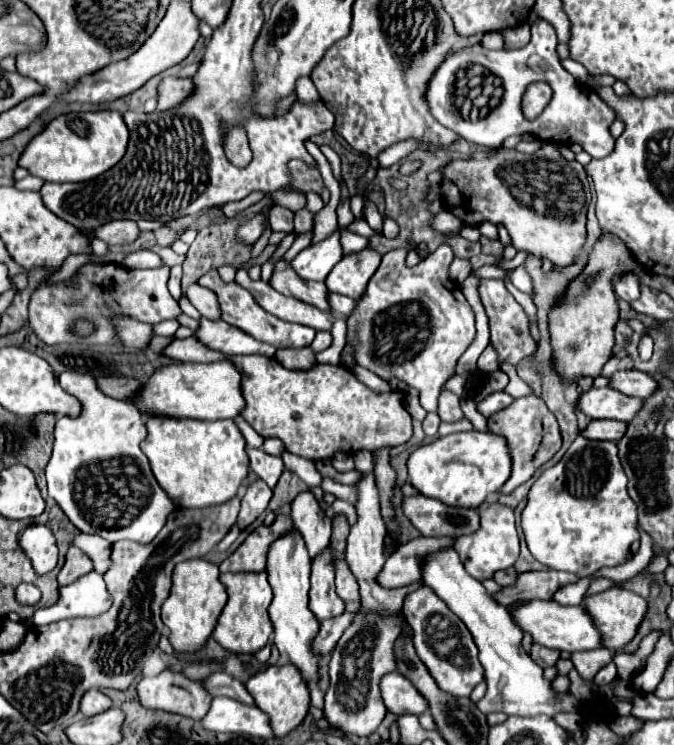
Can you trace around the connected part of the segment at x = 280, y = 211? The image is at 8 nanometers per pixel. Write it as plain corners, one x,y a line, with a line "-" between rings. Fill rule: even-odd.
274,205
272,207
272,215
270,215
270,225
274,231
292,231
292,217
294,213
282,205

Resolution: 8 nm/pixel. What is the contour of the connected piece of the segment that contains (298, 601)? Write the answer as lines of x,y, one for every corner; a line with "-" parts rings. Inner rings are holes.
298,529
286,531
276,539
266,555
266,573
272,587
274,599
270,605
270,619
274,623
274,645
280,653
288,653
290,661
300,667
304,679
314,685
318,681
318,655
310,651
310,639
318,633
318,619
314,619
308,609
308,589
310,589
310,557
304,545
304,539

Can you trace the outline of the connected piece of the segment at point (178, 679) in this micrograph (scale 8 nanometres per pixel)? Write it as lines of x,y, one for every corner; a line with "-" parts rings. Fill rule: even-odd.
164,669
156,677
144,677
138,683
138,695
144,707
180,713
194,721
208,713
212,701
212,695
200,681
192,681
172,669

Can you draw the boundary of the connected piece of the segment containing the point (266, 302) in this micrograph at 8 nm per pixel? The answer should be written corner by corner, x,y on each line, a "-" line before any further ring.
238,269
236,283
246,287
258,299
258,303
262,303
262,307
266,307
266,311
270,311
272,315
278,315
284,321
308,325
308,327
312,327
316,331
330,331
332,329
332,323
336,319
334,313
322,311
322,309
318,309
318,307
314,307
310,303
304,303
300,299
280,295
268,283
252,281
248,277
246,269

